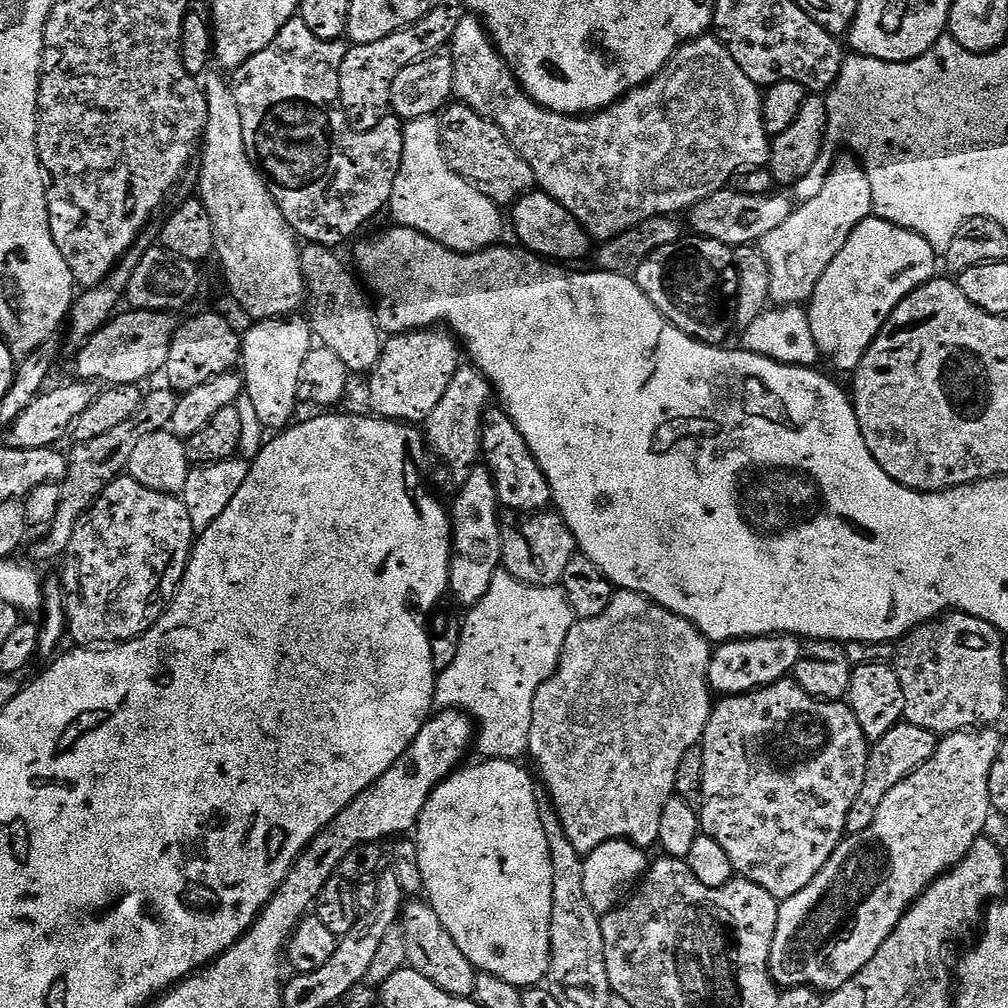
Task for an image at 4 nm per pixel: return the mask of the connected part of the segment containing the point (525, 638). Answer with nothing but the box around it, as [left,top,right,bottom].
[433,568,576,760]

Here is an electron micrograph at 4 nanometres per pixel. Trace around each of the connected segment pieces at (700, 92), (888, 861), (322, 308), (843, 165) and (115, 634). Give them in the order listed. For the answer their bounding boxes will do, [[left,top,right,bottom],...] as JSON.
[[520,34,772,241],[768,726,1002,994],[301,244,384,376],[759,155,873,306],[66,474,193,646]]

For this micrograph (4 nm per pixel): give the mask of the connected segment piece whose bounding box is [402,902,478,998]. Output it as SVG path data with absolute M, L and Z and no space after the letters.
M408 902L404 905L402 916L404 949L408 955L407 967L425 975L435 986L452 996L471 997L475 990L477 969L472 967L466 954L462 954L458 946L454 946L454 938L450 938L446 926L438 922L438 914L434 914L434 910L427 902Z

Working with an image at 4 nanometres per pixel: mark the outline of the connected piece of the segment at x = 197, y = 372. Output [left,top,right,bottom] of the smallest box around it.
[162,312,241,394]

